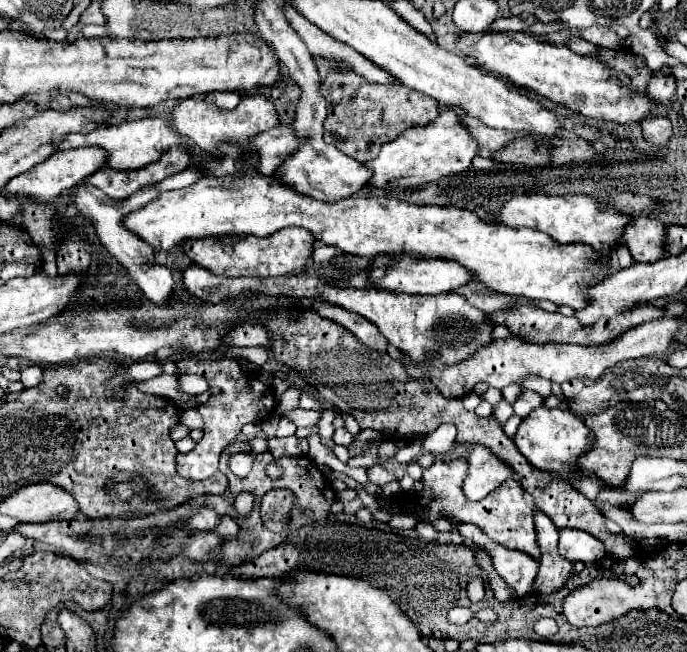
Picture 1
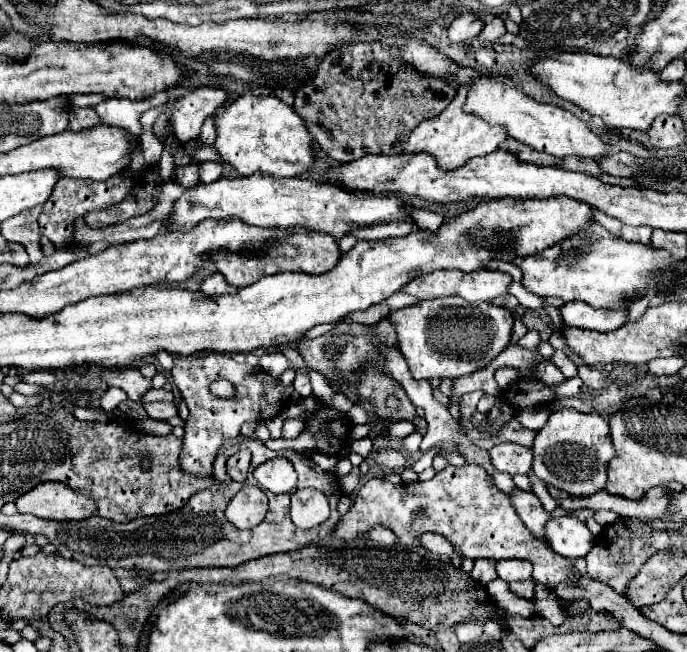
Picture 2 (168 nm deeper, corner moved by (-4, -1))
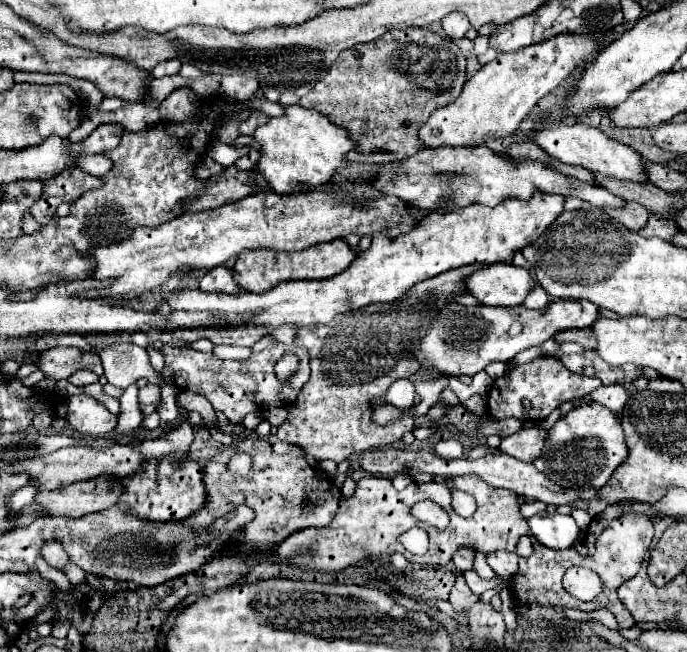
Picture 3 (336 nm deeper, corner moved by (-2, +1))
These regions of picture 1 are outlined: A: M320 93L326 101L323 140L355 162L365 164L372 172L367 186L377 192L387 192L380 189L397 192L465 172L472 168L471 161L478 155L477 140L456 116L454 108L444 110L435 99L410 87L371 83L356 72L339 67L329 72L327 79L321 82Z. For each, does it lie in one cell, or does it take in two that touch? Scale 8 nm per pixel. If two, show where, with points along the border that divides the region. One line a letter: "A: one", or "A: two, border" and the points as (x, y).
A: two, border (441, 107), (431, 122), (405, 130), (385, 143), (376, 155), (363, 163)

